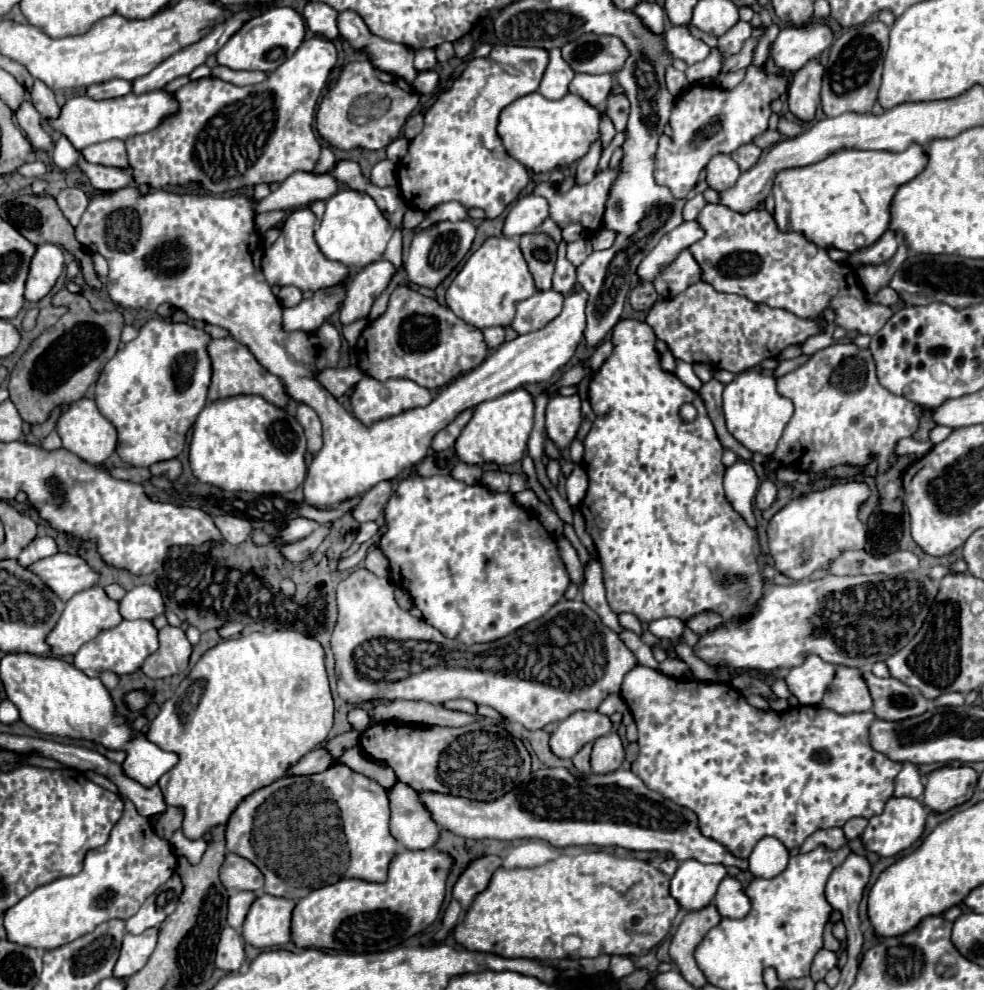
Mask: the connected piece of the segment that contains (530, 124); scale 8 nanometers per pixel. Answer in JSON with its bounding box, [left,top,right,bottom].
[496,92,600,172]

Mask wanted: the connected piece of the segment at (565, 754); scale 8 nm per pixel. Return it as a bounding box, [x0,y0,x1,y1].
[550,710,610,758]

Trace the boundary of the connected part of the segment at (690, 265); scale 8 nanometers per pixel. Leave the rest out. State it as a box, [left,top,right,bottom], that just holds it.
[654,252,702,300]

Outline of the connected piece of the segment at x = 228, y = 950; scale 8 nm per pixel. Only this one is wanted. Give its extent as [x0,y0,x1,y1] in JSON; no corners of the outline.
[216,926,244,970]

